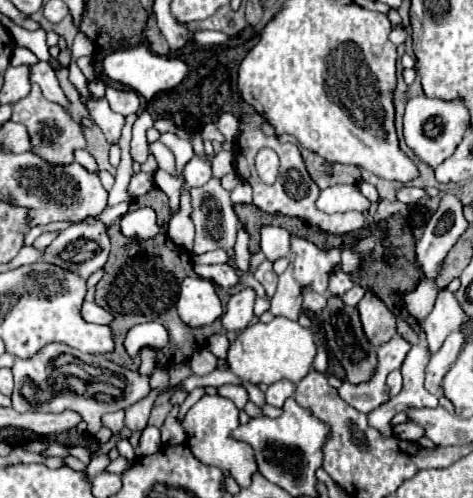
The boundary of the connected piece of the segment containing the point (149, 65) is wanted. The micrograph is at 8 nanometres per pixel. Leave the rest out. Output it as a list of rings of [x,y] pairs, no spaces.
[[[137,45],[137,47],[131,47],[131,49],[123,49],[123,51],[111,53],[103,61],[103,67],[105,67],[105,75],[109,79],[119,81],[119,83],[131,87],[133,91],[137,91],[145,99],[151,99],[153,95],[157,95],[161,91],[177,87],[185,79],[185,75],[187,75],[187,65],[183,61],[155,55],[145,45]]]

